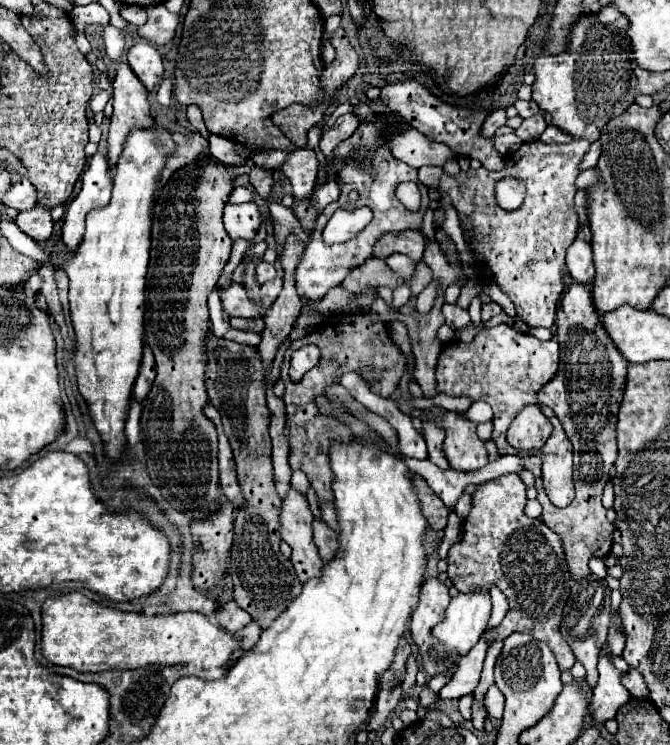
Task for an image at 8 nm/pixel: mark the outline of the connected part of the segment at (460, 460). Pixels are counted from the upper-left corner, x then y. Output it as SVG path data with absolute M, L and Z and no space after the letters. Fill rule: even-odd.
M447 412L441 420L447 436L443 442L449 466L459 472L475 472L489 462L485 444L475 432L475 424L457 412Z

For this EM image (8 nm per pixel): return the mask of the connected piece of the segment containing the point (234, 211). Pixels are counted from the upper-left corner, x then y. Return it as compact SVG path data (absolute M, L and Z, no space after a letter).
M255 202L227 204L223 222L225 222L225 230L231 236L231 240L243 238L243 240L251 242L259 230L261 214L259 214L259 208Z

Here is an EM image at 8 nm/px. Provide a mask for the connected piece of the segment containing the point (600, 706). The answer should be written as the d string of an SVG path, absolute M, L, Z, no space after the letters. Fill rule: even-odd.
M601 648L599 654L599 682L591 696L591 716L597 724L615 718L617 710L631 698L629 690L621 682L621 672L613 664L615 654Z

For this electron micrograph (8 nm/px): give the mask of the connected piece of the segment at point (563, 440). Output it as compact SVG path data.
M543 408L547 420L553 424L553 434L549 436L549 440L545 442L543 448L539 450L522 451L510 446L510 454L519 454L525 456L537 454L543 460L542 476L543 486L549 500L563 508L567 506L573 496L575 496L575 488L573 488L573 448L569 438L563 432L563 426L559 422L559 418L555 416L555 412L551 408Z

